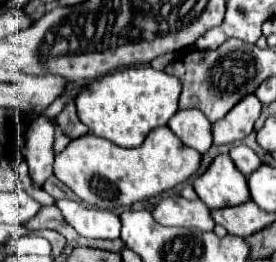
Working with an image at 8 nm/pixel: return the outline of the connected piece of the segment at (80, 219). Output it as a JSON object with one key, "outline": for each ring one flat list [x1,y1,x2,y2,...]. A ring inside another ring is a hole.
{"outline":[[68,198,58,200,56,206,64,214,66,222,78,234,86,238,106,238,106,240,120,238,122,222,120,222,120,216,116,216,114,212,100,210,100,208,88,208]]}

